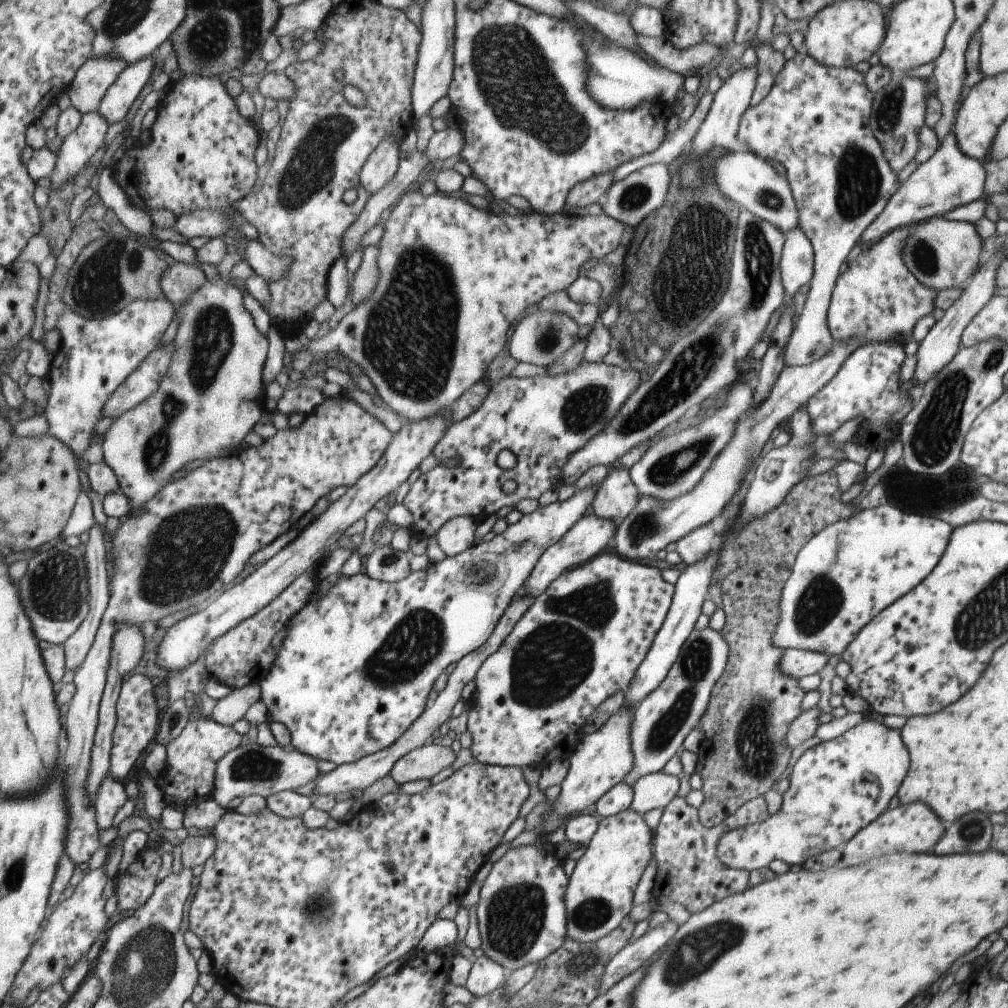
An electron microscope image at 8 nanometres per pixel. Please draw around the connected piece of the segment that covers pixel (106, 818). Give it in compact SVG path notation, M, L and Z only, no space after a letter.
M111 775L103 778L95 798L95 816L97 828L108 830L113 826L113 820L118 810L129 800L125 792L125 783L116 781Z

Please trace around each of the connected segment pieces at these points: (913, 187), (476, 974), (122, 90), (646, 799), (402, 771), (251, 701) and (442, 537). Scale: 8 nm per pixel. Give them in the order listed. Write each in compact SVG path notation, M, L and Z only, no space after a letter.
M952 130L950 136L942 140L942 146L939 146L934 156L926 160L926 163L918 165L918 168L910 174L910 178L896 190L884 208L884 212L862 232L859 242L879 241L885 235L901 227L924 222L932 216L944 217L956 208L985 198L986 178L983 164L960 152Z
M483 955L472 963L472 970L470 970L465 988L474 998L482 998L504 985L507 974L506 969L498 962Z
M152 57L130 63L111 88L108 88L98 108L98 114L104 116L108 126L124 120L132 104L151 79L154 67L155 60Z
M663 771L642 776L633 785L631 810L644 816L648 810L665 809L677 796L679 780L680 776L666 775Z
M428 742L402 756L394 764L389 776L400 786L421 779L432 779L450 767L456 757L450 747Z
M259 684L234 689L229 696L218 700L212 712L212 720L217 724L232 727L239 720L244 719L248 710L260 699Z
M470 516L450 518L435 535L438 545L448 558L460 555L466 548L476 544L475 532L478 520Z

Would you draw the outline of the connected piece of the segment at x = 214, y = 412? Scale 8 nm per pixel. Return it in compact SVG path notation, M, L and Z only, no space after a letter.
M220 277L217 280L208 279L195 294L192 294L192 296L176 308L176 314L179 316L179 328L177 329L177 336L174 342L172 342L175 345L175 354L168 373L160 384L158 391L150 399L142 402L133 410L116 418L108 432L104 435L103 461L116 474L119 489L128 498L131 507L130 514L140 513L141 509L144 509L145 505L152 500L162 488L165 488L171 482L174 473L181 470L186 464L190 464L190 462L194 462L194 460L218 458L219 455L223 454L225 451L236 451L242 440L253 430L254 426L258 424L258 421L260 421L266 411L266 386L263 383L262 374L265 363L267 362L269 343L267 336L256 328L250 312L246 310L246 306L244 305L242 292L232 284L231 280L224 282Z

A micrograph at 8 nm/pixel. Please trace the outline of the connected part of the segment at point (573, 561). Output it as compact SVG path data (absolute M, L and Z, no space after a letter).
M595 514L592 516L583 515L573 526L571 530L566 532L563 539L558 540L555 544L552 544L547 551L540 556L538 564L534 568L531 576L526 580L523 585L523 595L532 598L533 601L544 594L548 590L548 586L560 578L566 571L577 568L576 566L582 566L586 562L598 557L601 553L606 552L606 546L610 544L610 540L614 538L617 528L615 523L606 517L598 517Z

